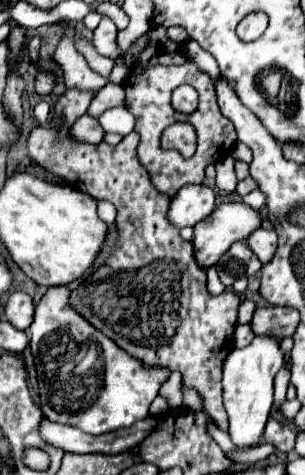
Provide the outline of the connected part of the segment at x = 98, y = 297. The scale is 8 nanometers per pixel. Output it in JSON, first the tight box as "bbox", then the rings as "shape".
{"bbox":[27,87,241,431],"shape":[[[77,87],[65,89],[53,109],[53,115],[61,115],[65,123],[61,127],[35,127],[27,143],[29,157],[33,157],[39,167],[65,179],[77,191],[89,193],[93,199],[111,201],[117,207],[115,249],[101,267],[97,267],[77,289],[71,291],[69,303],[97,331],[107,335],[133,357],[145,361],[147,365],[165,365],[171,371],[181,371],[183,383],[195,387],[201,393],[207,415],[219,429],[227,431],[227,413],[221,403],[221,365],[233,349],[233,331],[237,325],[237,309],[241,299],[233,291],[225,291],[217,297],[207,293],[207,277],[193,259],[191,243],[183,241],[179,237],[179,229],[167,223],[167,207],[171,199],[167,199],[167,195],[159,195],[159,191],[151,187],[147,171],[143,171],[141,163],[135,159],[135,147],[139,145],[139,135],[135,135],[135,131],[123,137],[119,145],[109,145],[105,141],[91,145],[69,135],[71,125],[83,115],[83,111],[87,111],[87,103],[91,103],[95,93],[97,91],[81,91]]]}

